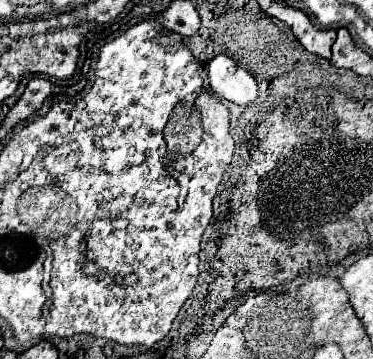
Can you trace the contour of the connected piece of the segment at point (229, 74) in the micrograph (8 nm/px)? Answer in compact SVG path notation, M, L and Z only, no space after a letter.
M216 55L208 63L208 83L218 97L238 105L250 105L260 91L254 75L228 55Z

